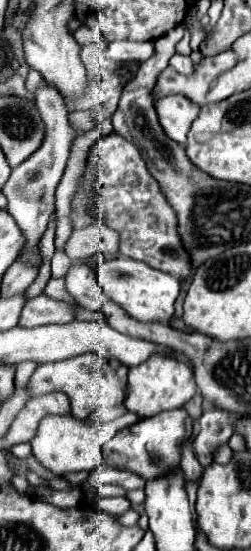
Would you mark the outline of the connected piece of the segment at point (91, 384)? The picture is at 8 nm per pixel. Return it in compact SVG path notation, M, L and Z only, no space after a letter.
M89 354L91 358L79 356L79 358L67 358L59 362L49 362L45 366L39 366L31 380L29 380L29 392L31 396L47 394L53 390L61 390L71 400L71 414L75 418L89 418L93 412L97 412L103 406L113 406L117 402L125 402L127 394L121 390L119 378L113 368L109 368L107 360L99 354Z

